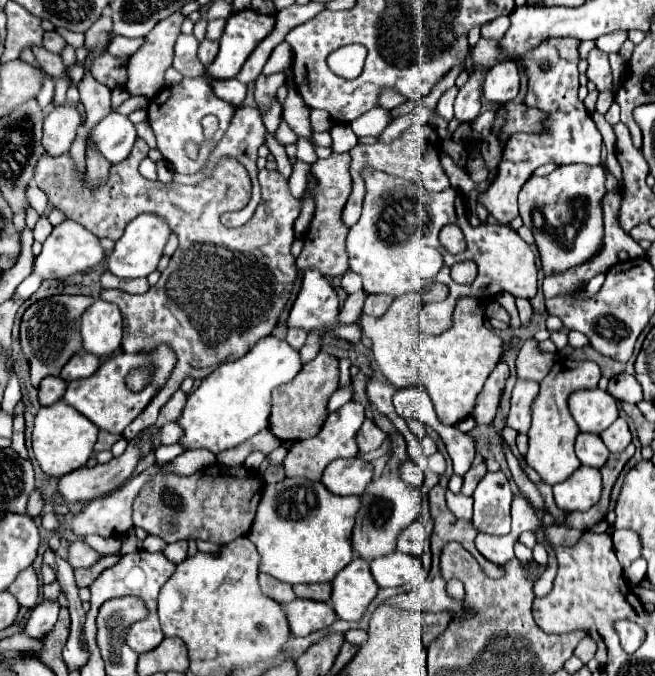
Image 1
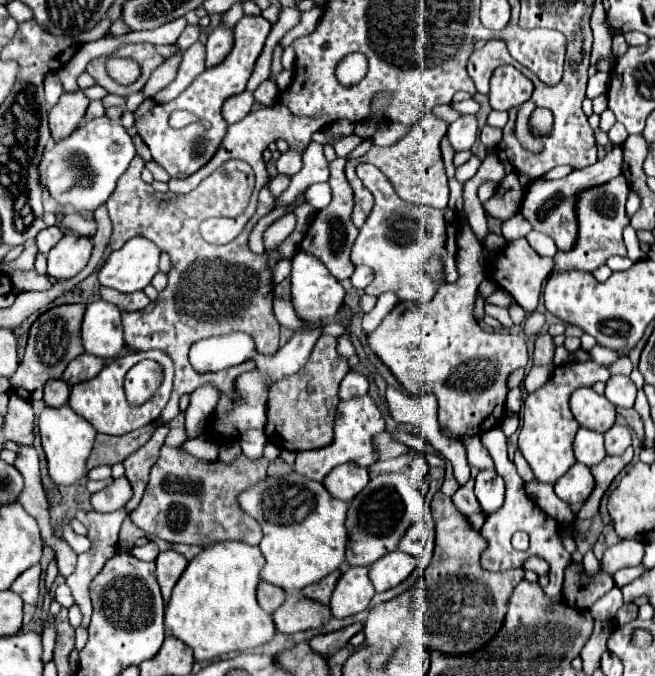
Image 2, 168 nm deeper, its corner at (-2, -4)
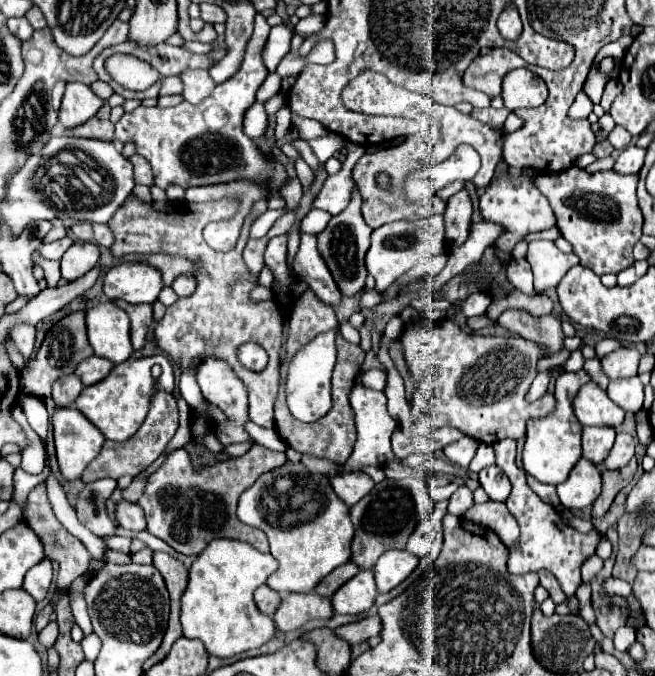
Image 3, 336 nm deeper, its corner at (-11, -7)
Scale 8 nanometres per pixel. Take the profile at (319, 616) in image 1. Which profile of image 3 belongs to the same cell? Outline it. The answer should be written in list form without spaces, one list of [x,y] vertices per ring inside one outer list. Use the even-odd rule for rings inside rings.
[[[291,593],[277,607],[273,621],[281,631],[293,631],[309,619],[325,619],[333,615],[331,601],[317,593]]]

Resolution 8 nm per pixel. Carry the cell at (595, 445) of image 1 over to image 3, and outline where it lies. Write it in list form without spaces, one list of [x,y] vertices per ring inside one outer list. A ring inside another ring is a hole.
[[[583,427],[583,457],[601,465],[615,443],[613,427]]]

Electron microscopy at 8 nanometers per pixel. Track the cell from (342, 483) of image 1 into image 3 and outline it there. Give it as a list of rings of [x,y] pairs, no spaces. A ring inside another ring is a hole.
[[[353,471],[353,473],[343,473],[343,475],[335,475],[331,479],[331,485],[335,489],[335,493],[351,507],[357,501],[361,501],[371,489],[373,489],[373,479],[361,471]]]

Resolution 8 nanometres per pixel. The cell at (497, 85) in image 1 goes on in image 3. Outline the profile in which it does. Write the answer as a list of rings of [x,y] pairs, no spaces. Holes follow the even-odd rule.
[[[513,69],[503,81],[503,101],[509,111],[519,107],[539,107],[547,99],[547,85],[527,69]]]

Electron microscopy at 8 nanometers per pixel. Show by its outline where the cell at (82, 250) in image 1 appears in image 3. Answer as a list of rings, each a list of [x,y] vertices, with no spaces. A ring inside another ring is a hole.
[[[75,241],[61,259],[61,275],[65,281],[75,281],[91,271],[99,261],[99,247],[95,243]]]

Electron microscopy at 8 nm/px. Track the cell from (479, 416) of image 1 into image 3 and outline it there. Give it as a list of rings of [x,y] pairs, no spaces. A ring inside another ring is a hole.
[[[563,347],[561,351],[557,351],[557,353],[549,355],[549,357],[545,357],[543,361],[539,361],[539,371],[543,371],[543,369],[549,369],[551,365],[563,365],[563,363],[569,359],[569,355],[571,355],[571,351]]]

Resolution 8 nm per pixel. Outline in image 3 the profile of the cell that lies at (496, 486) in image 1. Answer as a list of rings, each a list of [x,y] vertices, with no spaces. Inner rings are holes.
[[[497,465],[481,469],[479,471],[479,483],[491,501],[505,501],[505,497],[511,491],[511,483],[509,483],[507,475]]]

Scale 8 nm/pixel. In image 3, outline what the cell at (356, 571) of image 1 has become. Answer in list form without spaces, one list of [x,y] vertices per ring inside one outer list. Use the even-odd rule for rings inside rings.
[[[359,571],[351,581],[343,583],[337,593],[331,597],[333,611],[343,615],[365,613],[373,607],[377,597],[377,587],[373,571]]]

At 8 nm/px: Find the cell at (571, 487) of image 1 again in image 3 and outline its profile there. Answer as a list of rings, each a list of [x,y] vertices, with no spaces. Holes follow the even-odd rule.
[[[581,457],[581,461],[571,469],[567,481],[557,485],[557,495],[563,507],[583,509],[589,507],[601,493],[601,471]]]

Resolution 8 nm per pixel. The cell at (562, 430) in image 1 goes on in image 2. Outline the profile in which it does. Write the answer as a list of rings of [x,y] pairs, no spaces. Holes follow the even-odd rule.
[[[596,344],[592,348],[592,360],[588,360],[586,364],[568,362],[568,364],[556,366],[550,380],[536,392],[528,394],[528,398],[524,400],[524,426],[518,436],[518,448],[526,456],[528,464],[532,466],[534,476],[540,482],[554,484],[560,476],[564,476],[576,464],[576,458],[572,452],[572,442],[574,442],[574,436],[580,426],[568,406],[570,394],[580,386],[594,386],[598,380],[606,382],[610,378],[608,366],[614,360],[618,360],[618,354]]]

